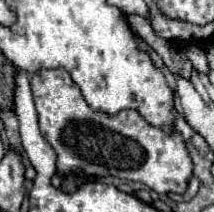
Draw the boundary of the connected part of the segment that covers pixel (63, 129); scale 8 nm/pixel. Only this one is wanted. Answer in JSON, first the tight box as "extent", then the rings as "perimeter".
{"extent":[31,67,193,193],"perimeter":[[[61,67],[37,71],[31,77],[31,89],[39,113],[41,135],[57,153],[59,173],[119,177],[145,183],[157,193],[185,193],[193,173],[193,161],[177,129],[167,135],[159,131],[159,127],[151,127],[135,109],[119,111],[119,115],[91,109],[71,75]]]}

